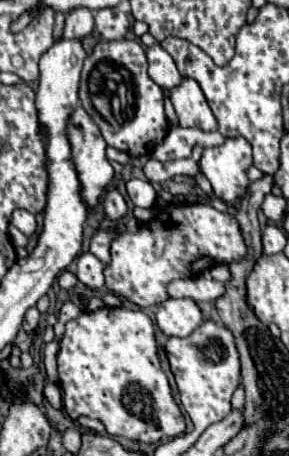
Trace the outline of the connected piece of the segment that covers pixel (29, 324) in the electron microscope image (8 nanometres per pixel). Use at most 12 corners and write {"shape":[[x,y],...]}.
{"shape":[[33,306],[27,310],[23,330],[33,332],[39,322],[39,310]]}

